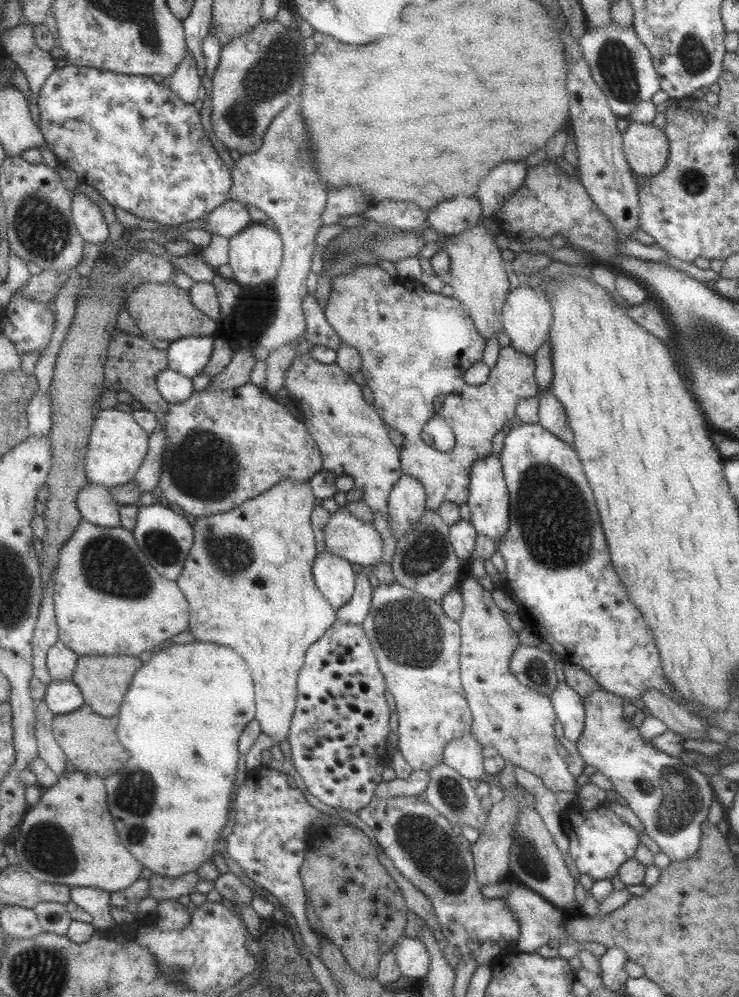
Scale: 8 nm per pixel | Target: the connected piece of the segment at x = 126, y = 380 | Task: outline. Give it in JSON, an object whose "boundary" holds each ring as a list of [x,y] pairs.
{"boundary":[[[115,330],[109,342],[108,356],[104,362],[104,388],[127,391],[132,400],[137,401],[144,410],[153,412],[157,418],[160,418],[166,411],[167,404],[157,392],[155,376],[157,372],[165,368],[168,368],[165,349],[153,347],[148,338],[144,339]]]}

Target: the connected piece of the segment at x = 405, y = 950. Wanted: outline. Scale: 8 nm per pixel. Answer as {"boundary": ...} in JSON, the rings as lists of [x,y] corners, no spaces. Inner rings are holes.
{"boundary":[[[403,936],[397,940],[395,951],[400,976],[411,979],[423,979],[429,971],[429,954],[421,940]]]}

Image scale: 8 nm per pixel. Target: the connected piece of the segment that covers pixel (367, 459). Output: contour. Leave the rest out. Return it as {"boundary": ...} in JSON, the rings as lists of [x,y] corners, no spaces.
{"boundary":[[[308,351],[291,360],[283,378],[283,387],[290,392],[296,409],[303,416],[302,423],[315,441],[322,469],[336,476],[351,476],[354,487],[361,490],[360,499],[372,512],[381,512],[388,522],[387,499],[401,475],[400,456],[377,410],[363,399],[360,386],[337,363],[317,362]]]}

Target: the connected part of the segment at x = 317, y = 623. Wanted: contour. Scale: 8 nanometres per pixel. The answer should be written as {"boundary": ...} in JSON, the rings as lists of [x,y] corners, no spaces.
{"boundary":[[[281,480],[276,482],[265,492],[261,492],[259,496],[248,498],[245,502],[239,504],[235,508],[231,508],[227,512],[217,514],[209,514],[209,516],[195,517],[193,525],[193,543],[183,564],[181,574],[177,577],[175,584],[181,589],[183,596],[186,598],[189,606],[189,620],[187,630],[191,632],[194,640],[201,642],[215,642],[221,646],[229,647],[237,652],[242,659],[245,660],[247,668],[251,670],[253,676],[253,686],[255,686],[255,720],[258,722],[261,732],[271,739],[273,745],[277,746],[283,741],[287,741],[290,721],[294,710],[295,698],[297,697],[296,681],[298,680],[298,672],[304,663],[305,651],[313,644],[325,631],[336,621],[336,609],[325,600],[325,597],[317,590],[312,577],[312,564],[317,556],[315,551],[315,542],[311,524],[309,524],[309,516],[315,505],[315,496],[311,492],[309,482],[299,482],[299,480]]]}

